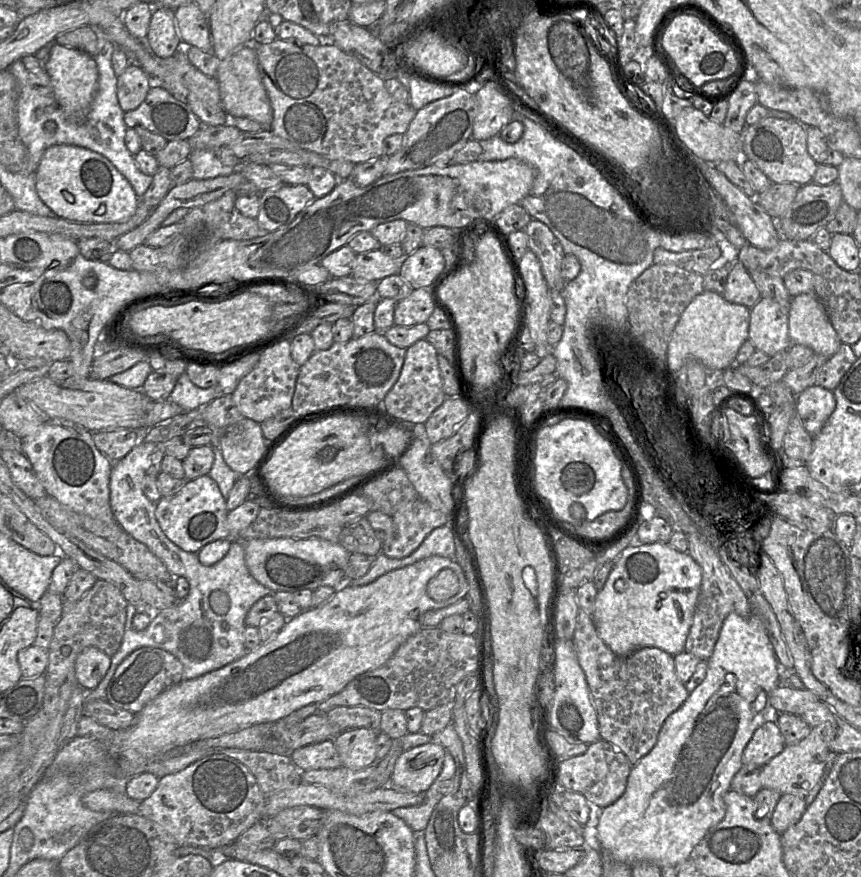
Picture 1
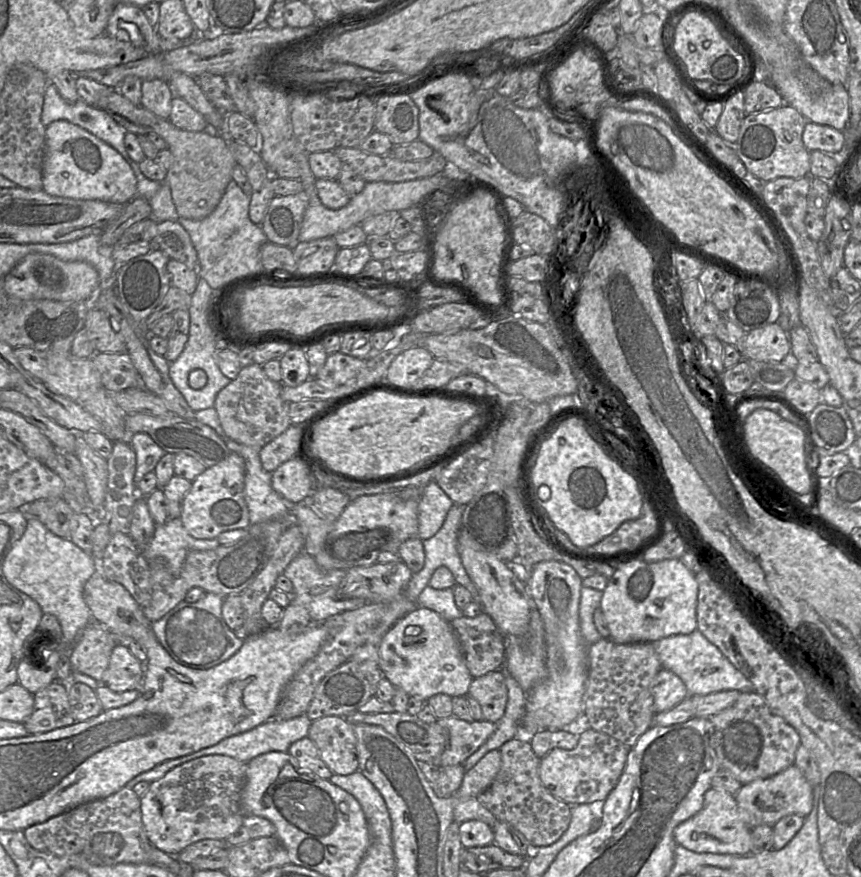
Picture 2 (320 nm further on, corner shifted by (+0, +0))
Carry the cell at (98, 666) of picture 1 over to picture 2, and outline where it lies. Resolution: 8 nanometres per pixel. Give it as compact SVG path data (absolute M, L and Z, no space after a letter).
M117 644L111 653L109 664L103 674L100 684L105 684L114 692L124 692L132 689L141 691L144 679L144 663L140 662L124 644Z

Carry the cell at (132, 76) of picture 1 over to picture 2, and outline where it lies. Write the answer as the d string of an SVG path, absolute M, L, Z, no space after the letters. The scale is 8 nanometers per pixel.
M165 79L142 81L142 98L140 106L156 116L167 120L169 119L171 101L173 98L173 92Z

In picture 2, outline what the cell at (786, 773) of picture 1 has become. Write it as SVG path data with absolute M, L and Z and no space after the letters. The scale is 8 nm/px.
M793 764L773 776L743 784L735 794L735 798L746 821L752 828L759 825L773 827L782 817L787 815L797 814L806 817L812 809L812 791L813 786L801 770Z

